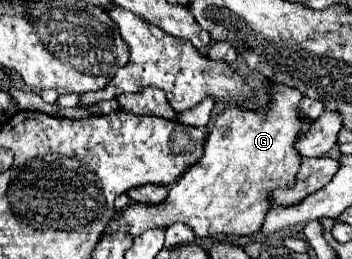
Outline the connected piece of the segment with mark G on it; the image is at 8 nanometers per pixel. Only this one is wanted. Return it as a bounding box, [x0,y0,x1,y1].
[104,84,302,240]

